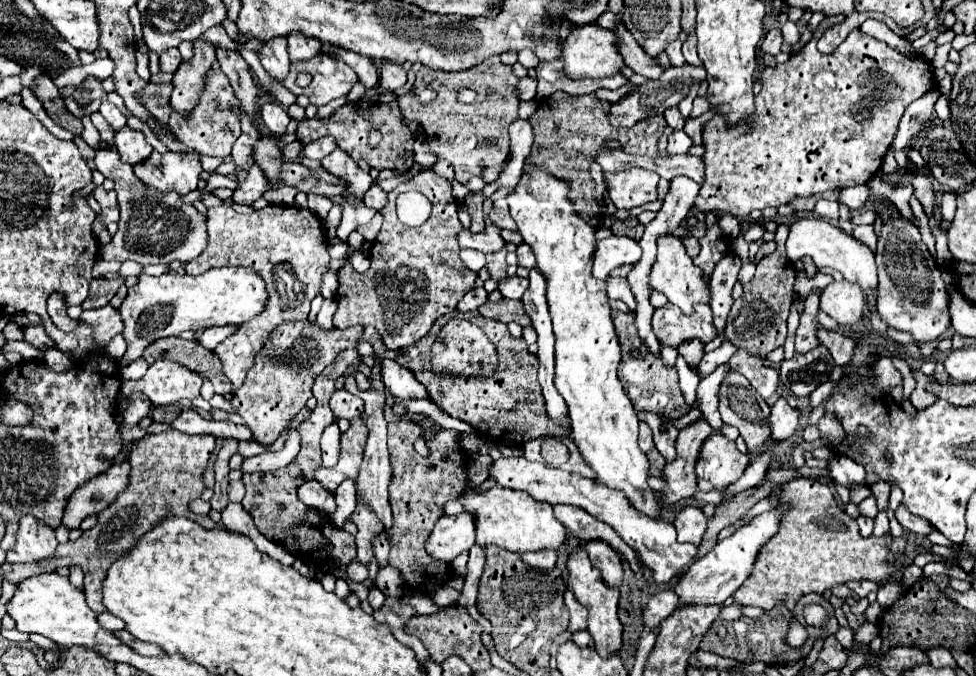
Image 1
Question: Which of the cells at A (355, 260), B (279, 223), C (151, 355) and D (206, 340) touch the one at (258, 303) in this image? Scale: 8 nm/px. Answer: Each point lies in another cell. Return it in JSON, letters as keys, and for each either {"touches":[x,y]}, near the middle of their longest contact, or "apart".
{"A":"apart","B":{"touches":[243,266]},"C":{"touches":[156,340]},"D":{"touches":[220,325]}}

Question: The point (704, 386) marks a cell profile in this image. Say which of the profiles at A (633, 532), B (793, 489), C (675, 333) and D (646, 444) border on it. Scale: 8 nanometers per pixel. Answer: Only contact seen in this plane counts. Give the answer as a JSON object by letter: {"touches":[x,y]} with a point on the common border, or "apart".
{"A":"apart","B":"apart","C":"apart","D":"apart"}

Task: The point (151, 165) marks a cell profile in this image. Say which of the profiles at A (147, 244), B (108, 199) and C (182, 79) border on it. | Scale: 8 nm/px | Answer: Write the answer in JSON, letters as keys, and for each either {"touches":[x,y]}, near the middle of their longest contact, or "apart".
{"A":{"touches":[152,186]},"B":"apart","C":"apart"}

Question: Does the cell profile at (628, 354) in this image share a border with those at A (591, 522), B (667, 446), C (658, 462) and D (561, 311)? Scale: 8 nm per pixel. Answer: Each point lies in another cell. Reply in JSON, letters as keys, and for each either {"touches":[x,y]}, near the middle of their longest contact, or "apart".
{"A":"apart","B":{"touches":[648,411]},"C":"apart","D":{"touches":[619,363]}}

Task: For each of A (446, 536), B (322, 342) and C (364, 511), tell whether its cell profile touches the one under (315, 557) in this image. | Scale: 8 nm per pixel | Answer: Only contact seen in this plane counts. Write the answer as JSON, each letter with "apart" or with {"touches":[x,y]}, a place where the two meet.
{"A":"apart","B":{"touches":[327,365]},"C":{"touches":[355,546]}}

